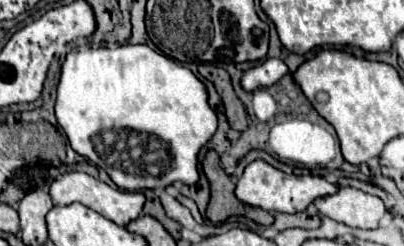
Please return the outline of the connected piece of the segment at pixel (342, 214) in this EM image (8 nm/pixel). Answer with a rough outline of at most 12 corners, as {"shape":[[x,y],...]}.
{"shape":[[339,188],[317,210],[351,228],[377,228],[379,196]]}

